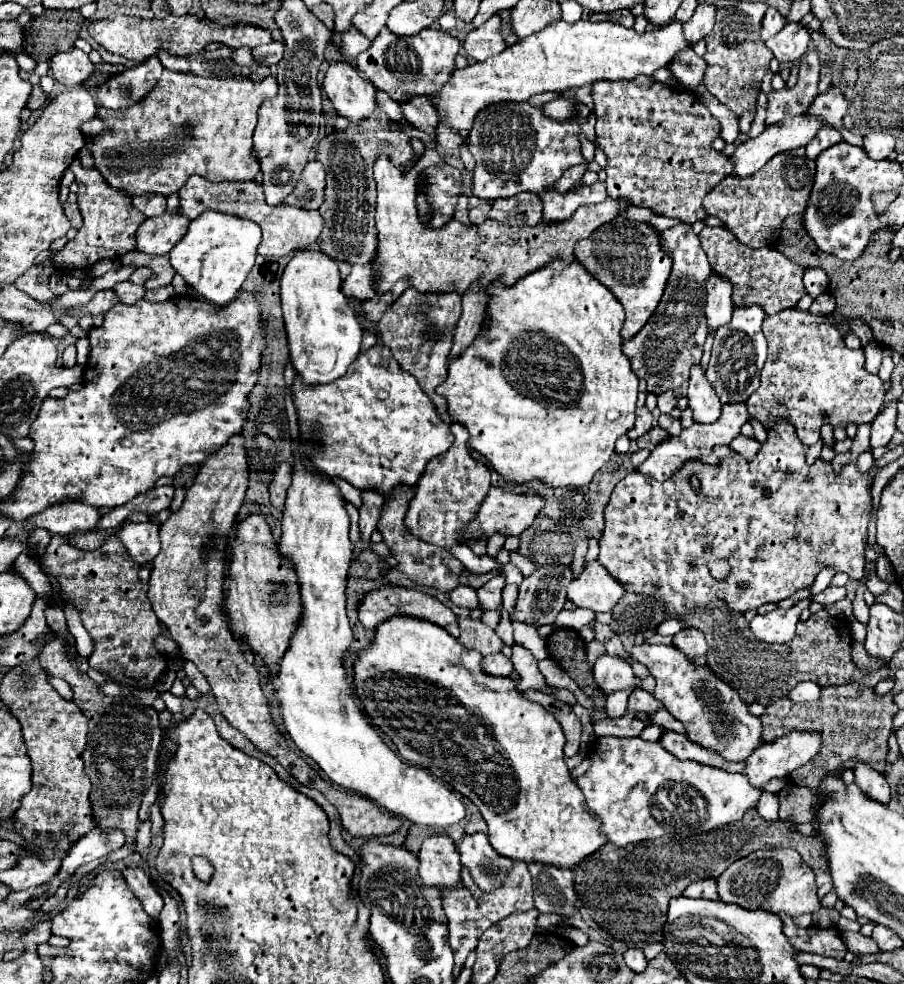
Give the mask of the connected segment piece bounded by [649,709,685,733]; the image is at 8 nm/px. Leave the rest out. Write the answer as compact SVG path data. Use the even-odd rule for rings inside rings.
M659 709L657 713L651 713L651 715L649 715L649 721L651 721L653 725L663 727L665 731L679 731L679 733L685 733L683 723L677 721L677 719L673 719L667 709Z

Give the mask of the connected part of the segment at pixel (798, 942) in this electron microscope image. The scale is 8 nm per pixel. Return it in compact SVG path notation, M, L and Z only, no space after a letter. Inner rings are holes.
M779 913L783 921L783 933L789 937L789 941L795 945L797 951L807 951L823 957L843 959L847 953L847 947L841 939L841 933L835 927L819 929L819 927L807 927L801 929L793 923L793 919L787 913Z

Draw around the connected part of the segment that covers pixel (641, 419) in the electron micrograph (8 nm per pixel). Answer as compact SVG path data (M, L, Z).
M641 407L641 409L637 409L635 425L633 425L633 429L629 429L627 437L629 437L631 441L639 439L641 435L645 435L645 433L651 429L651 425L653 425L653 417L651 417L651 413L647 411L647 407Z

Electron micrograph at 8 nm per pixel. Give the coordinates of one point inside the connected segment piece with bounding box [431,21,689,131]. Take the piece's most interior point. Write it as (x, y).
(563, 56)

